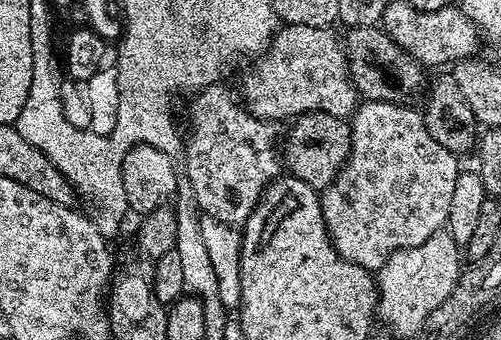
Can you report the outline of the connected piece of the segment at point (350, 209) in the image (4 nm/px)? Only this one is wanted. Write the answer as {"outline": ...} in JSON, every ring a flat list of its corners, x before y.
{"outline":[[362,100,351,118,353,146,349,159,335,180,319,193,323,219,335,251,343,260,370,271,381,269,395,251,419,247,431,235,442,232,457,193,458,154,439,147,431,139,431,131,427,131,424,116,409,108,413,107,395,101]]}

